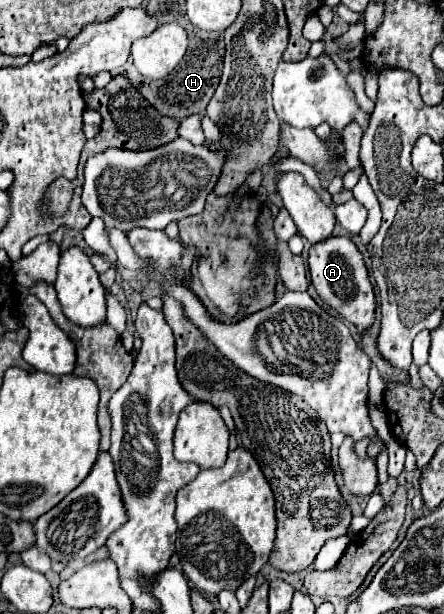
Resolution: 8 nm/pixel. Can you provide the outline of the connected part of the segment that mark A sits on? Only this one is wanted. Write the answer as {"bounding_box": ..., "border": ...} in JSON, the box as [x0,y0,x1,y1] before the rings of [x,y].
{"bounding_box":[308,236,376,330],"border":[[[330,236],[330,238],[314,244],[308,250],[308,268],[310,268],[312,284],[318,292],[318,296],[328,306],[332,306],[348,322],[356,324],[358,330],[364,330],[374,322],[374,310],[376,310],[374,290],[368,280],[368,270],[362,260],[362,254],[358,252],[358,248],[354,246],[354,242],[350,238]]]}

